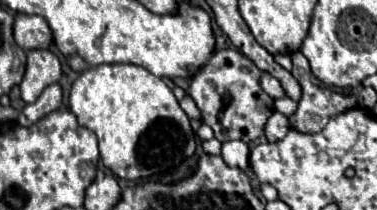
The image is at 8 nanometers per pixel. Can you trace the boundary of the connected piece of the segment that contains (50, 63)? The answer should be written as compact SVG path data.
M48 49L29 50L25 76L23 82L19 84L23 102L27 104L35 102L41 96L43 88L59 82L59 78L61 78L61 64L53 52L49 52Z

